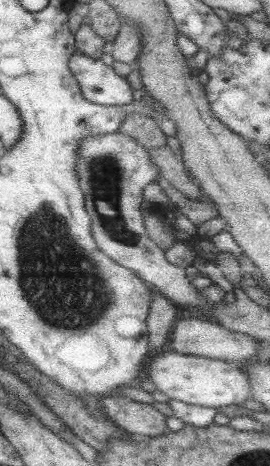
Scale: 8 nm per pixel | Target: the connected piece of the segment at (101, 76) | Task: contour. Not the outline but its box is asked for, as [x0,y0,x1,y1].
[70,51,134,106]

